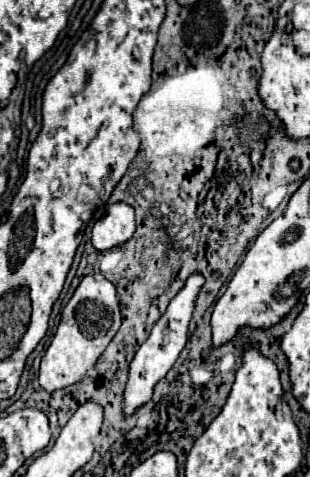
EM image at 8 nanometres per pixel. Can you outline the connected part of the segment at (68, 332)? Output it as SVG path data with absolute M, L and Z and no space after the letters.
M85 276L71 296L69 304L61 312L61 322L57 334L53 336L39 370L39 384L47 392L71 386L79 382L85 372L95 366L107 344L113 340L121 326L121 312L115 286L103 276Z

